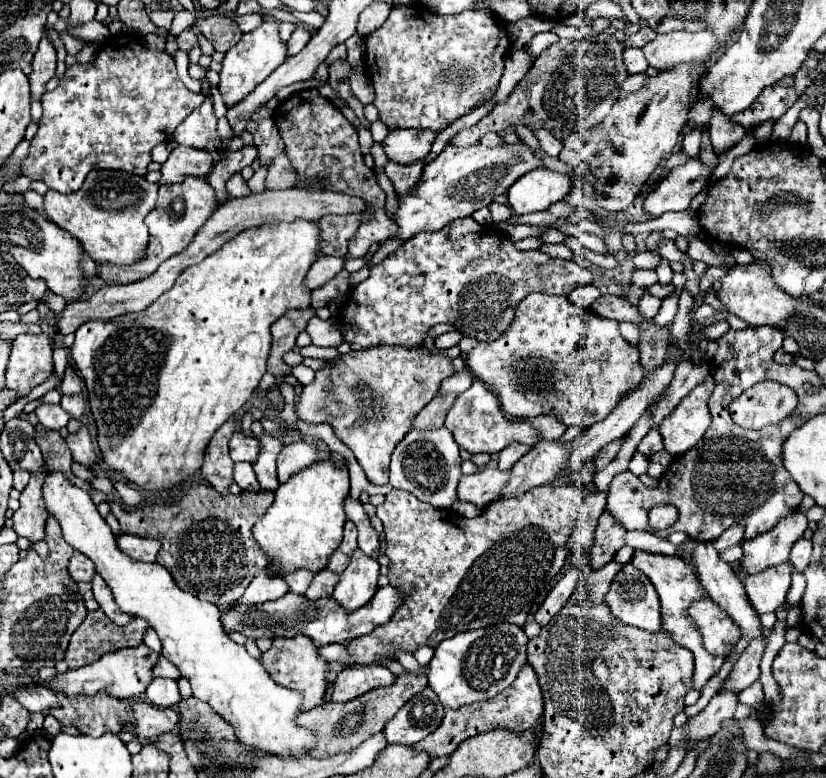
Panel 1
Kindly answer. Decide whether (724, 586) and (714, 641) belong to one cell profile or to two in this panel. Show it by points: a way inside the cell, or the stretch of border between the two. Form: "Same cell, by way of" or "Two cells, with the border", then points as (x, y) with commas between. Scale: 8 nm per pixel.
Two cells, with the border (705, 592), (714, 602), (714, 605), (720, 606), (727, 613), (730, 621), (738, 626), (738, 629), (741, 630), (741, 638)

